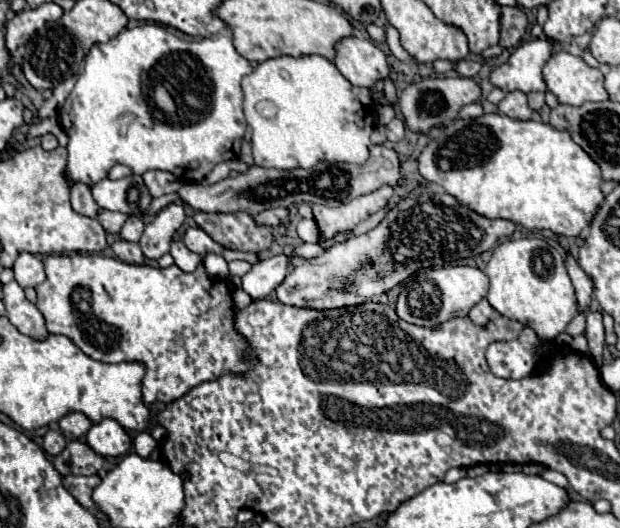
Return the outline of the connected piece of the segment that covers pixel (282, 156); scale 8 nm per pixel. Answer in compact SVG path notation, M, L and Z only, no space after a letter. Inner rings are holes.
M278 56L278 58L270 58L262 64L258 64L254 68L252 74L248 74L242 80L242 90L244 90L244 114L246 114L246 122L252 128L252 154L254 154L254 162L262 168L280 168L280 170L294 170L294 168L314 168L314 164L318 162L352 162L352 164L364 164L368 160L368 146L370 146L370 134L372 134L372 108L374 102L370 98L370 90L366 88L356 88L352 86L336 68L334 62L322 58L322 56L304 56L304 58L292 58L292 56ZM258 100L272 100L278 106L278 114L272 120L264 120L256 110L254 110L254 102Z

